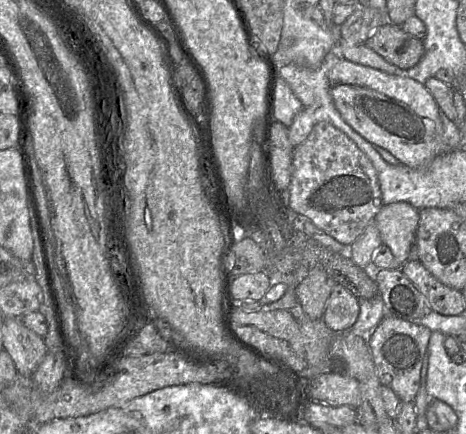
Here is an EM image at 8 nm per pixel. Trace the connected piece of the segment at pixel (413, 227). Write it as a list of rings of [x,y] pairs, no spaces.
[[[407,202],[383,205],[374,217],[374,222],[382,243],[390,248],[396,260],[400,264],[408,262],[416,239],[419,210]]]

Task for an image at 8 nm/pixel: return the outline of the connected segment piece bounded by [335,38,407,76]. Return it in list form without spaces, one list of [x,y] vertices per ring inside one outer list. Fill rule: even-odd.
[[[340,38],[335,49],[343,59],[380,70],[387,74],[404,76],[404,71],[407,71],[401,70],[399,67],[387,62],[382,56],[365,44],[348,46],[347,43]]]

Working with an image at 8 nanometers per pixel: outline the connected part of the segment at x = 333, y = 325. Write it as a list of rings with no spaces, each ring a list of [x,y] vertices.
[[[335,284],[322,319],[333,333],[347,332],[357,321],[359,311],[359,300],[343,286]]]

